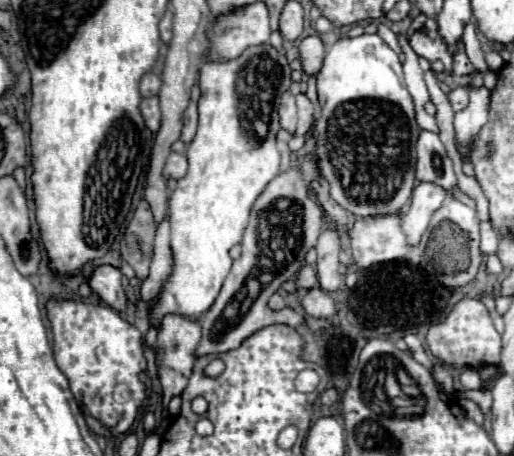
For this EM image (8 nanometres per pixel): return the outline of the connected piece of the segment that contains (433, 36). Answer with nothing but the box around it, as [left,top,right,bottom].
[410,19,453,75]

